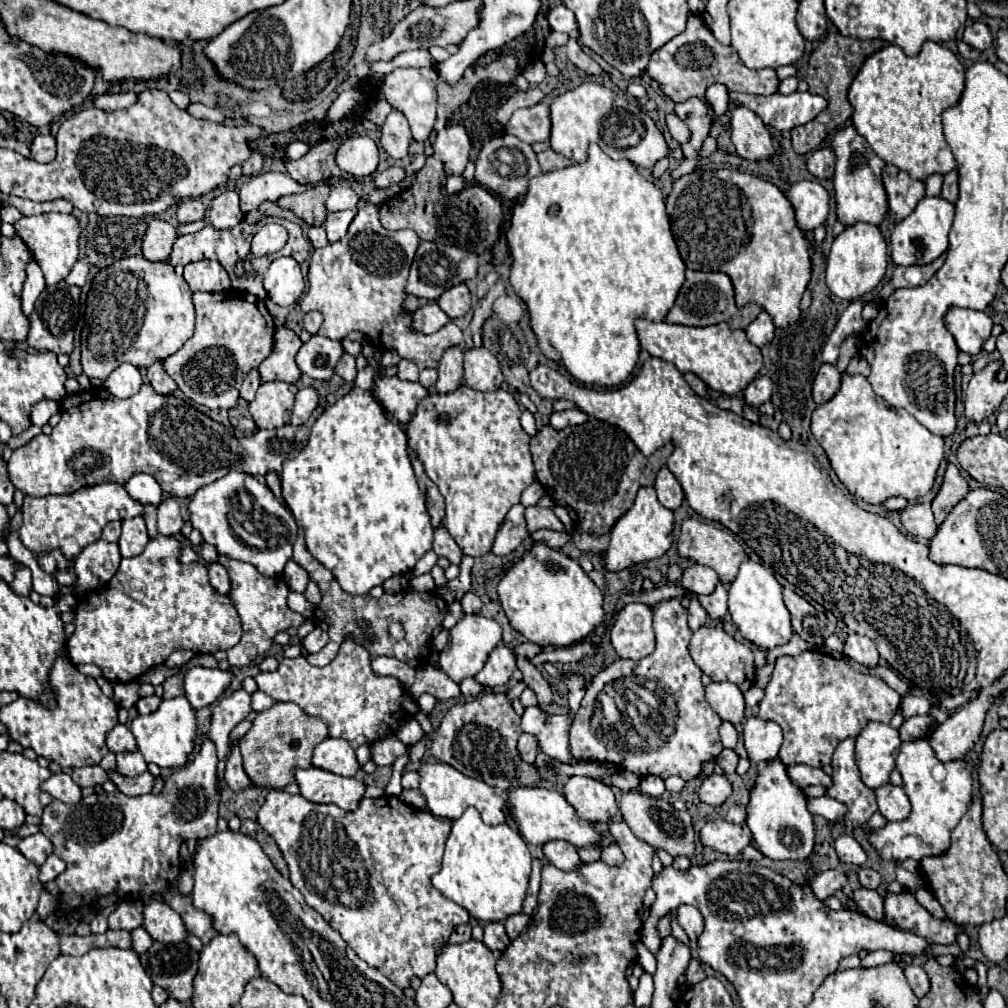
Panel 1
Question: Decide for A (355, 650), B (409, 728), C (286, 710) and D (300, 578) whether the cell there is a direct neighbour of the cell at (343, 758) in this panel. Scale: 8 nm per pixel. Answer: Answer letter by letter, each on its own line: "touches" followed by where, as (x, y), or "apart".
A: touches (344, 740)
B: apart
C: touches (314, 749)
D: apart

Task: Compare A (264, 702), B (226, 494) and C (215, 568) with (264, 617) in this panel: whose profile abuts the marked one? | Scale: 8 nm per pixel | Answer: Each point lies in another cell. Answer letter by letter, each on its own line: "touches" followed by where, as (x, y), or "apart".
A: apart
B: touches (250, 564)
C: touches (228, 574)

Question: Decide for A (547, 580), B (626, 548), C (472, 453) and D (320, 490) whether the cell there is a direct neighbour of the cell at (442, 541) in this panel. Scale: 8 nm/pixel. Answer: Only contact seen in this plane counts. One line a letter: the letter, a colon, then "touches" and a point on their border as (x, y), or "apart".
A: apart
B: apart
C: touches (454, 540)
D: touches (432, 539)

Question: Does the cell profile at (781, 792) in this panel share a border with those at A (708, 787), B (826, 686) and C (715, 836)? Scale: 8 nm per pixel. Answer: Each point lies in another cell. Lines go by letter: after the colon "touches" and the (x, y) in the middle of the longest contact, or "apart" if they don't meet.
A: apart
B: touches (782, 761)
C: touches (750, 832)

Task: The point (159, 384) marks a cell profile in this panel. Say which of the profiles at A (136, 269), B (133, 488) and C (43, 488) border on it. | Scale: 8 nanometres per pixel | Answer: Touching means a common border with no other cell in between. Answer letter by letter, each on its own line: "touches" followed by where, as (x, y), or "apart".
A: touches (154, 362)
B: apart
C: touches (158, 393)

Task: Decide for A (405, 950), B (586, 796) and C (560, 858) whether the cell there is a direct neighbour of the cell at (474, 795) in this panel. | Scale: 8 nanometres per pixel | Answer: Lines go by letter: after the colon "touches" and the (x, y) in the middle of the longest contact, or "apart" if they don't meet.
A: touches (437, 816)
B: apart
C: apart

